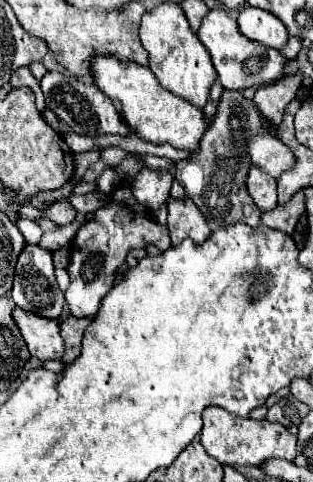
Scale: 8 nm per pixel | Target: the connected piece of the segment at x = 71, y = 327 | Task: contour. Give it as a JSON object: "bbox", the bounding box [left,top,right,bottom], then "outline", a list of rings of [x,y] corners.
{"bbox":[60,316,92,364],"outline":[[[68,316],[60,322],[60,336],[64,338],[64,358],[62,358],[64,364],[70,364],[80,354],[80,342],[90,322],[92,318],[74,318],[74,316]]]}

